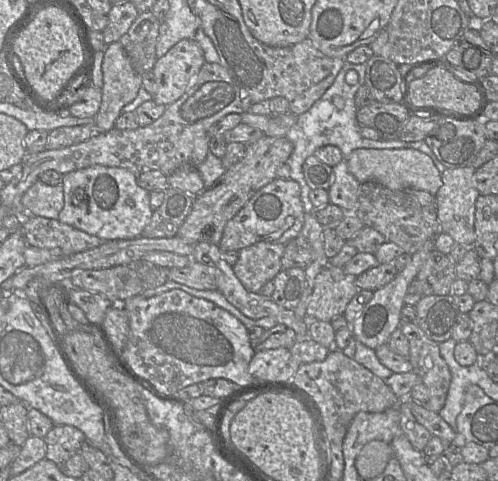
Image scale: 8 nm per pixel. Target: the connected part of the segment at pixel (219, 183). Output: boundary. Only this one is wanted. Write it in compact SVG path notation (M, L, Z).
M263 135L247 144L244 157L226 170L209 189L194 197L192 209L178 230L177 236L192 246L200 242L218 246L226 223L258 190L276 178L276 171L281 165L286 164L292 150L293 145L286 136Z

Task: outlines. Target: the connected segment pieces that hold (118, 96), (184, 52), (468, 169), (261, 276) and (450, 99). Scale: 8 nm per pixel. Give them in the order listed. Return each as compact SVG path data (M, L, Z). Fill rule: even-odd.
M120 42L106 45L102 61L102 100L94 117L96 133L114 128L122 108L132 102L142 87L141 76L134 70Z
M194 39L180 40L162 57L157 58L151 70L156 83L156 92L151 100L164 106L178 100L188 89L204 63L203 51Z
M472 166L446 168L441 174L442 185L434 195L440 232L467 247L472 247L476 239L474 214L475 203L480 194L474 180L475 170Z
M265 241L239 250L237 262L232 266L234 274L243 287L250 292L259 292L260 288L283 269L281 258L285 244Z
M441 67L430 69L409 84L408 97L415 107L450 110L470 114L481 104L479 91L457 81Z

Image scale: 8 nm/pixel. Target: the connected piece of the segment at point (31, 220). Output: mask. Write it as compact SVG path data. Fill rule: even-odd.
M27 213L22 216L22 232L27 245L42 249L60 248L66 256L96 248L105 242L59 219Z

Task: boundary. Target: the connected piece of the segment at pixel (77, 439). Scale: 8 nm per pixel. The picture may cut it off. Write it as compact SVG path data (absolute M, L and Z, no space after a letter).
M53 425L43 440L46 444L45 459L57 465L80 452L87 441L81 430L70 425Z

